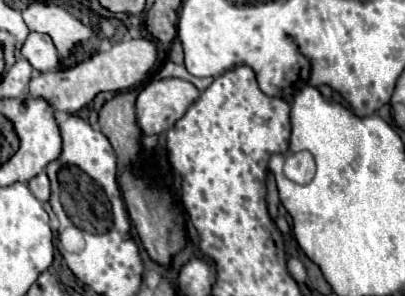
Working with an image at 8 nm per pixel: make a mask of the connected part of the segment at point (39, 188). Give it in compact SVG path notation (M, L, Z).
M45 173L35 175L27 185L29 185L31 193L33 193L39 201L47 201L47 199L49 199L49 179L47 179Z

